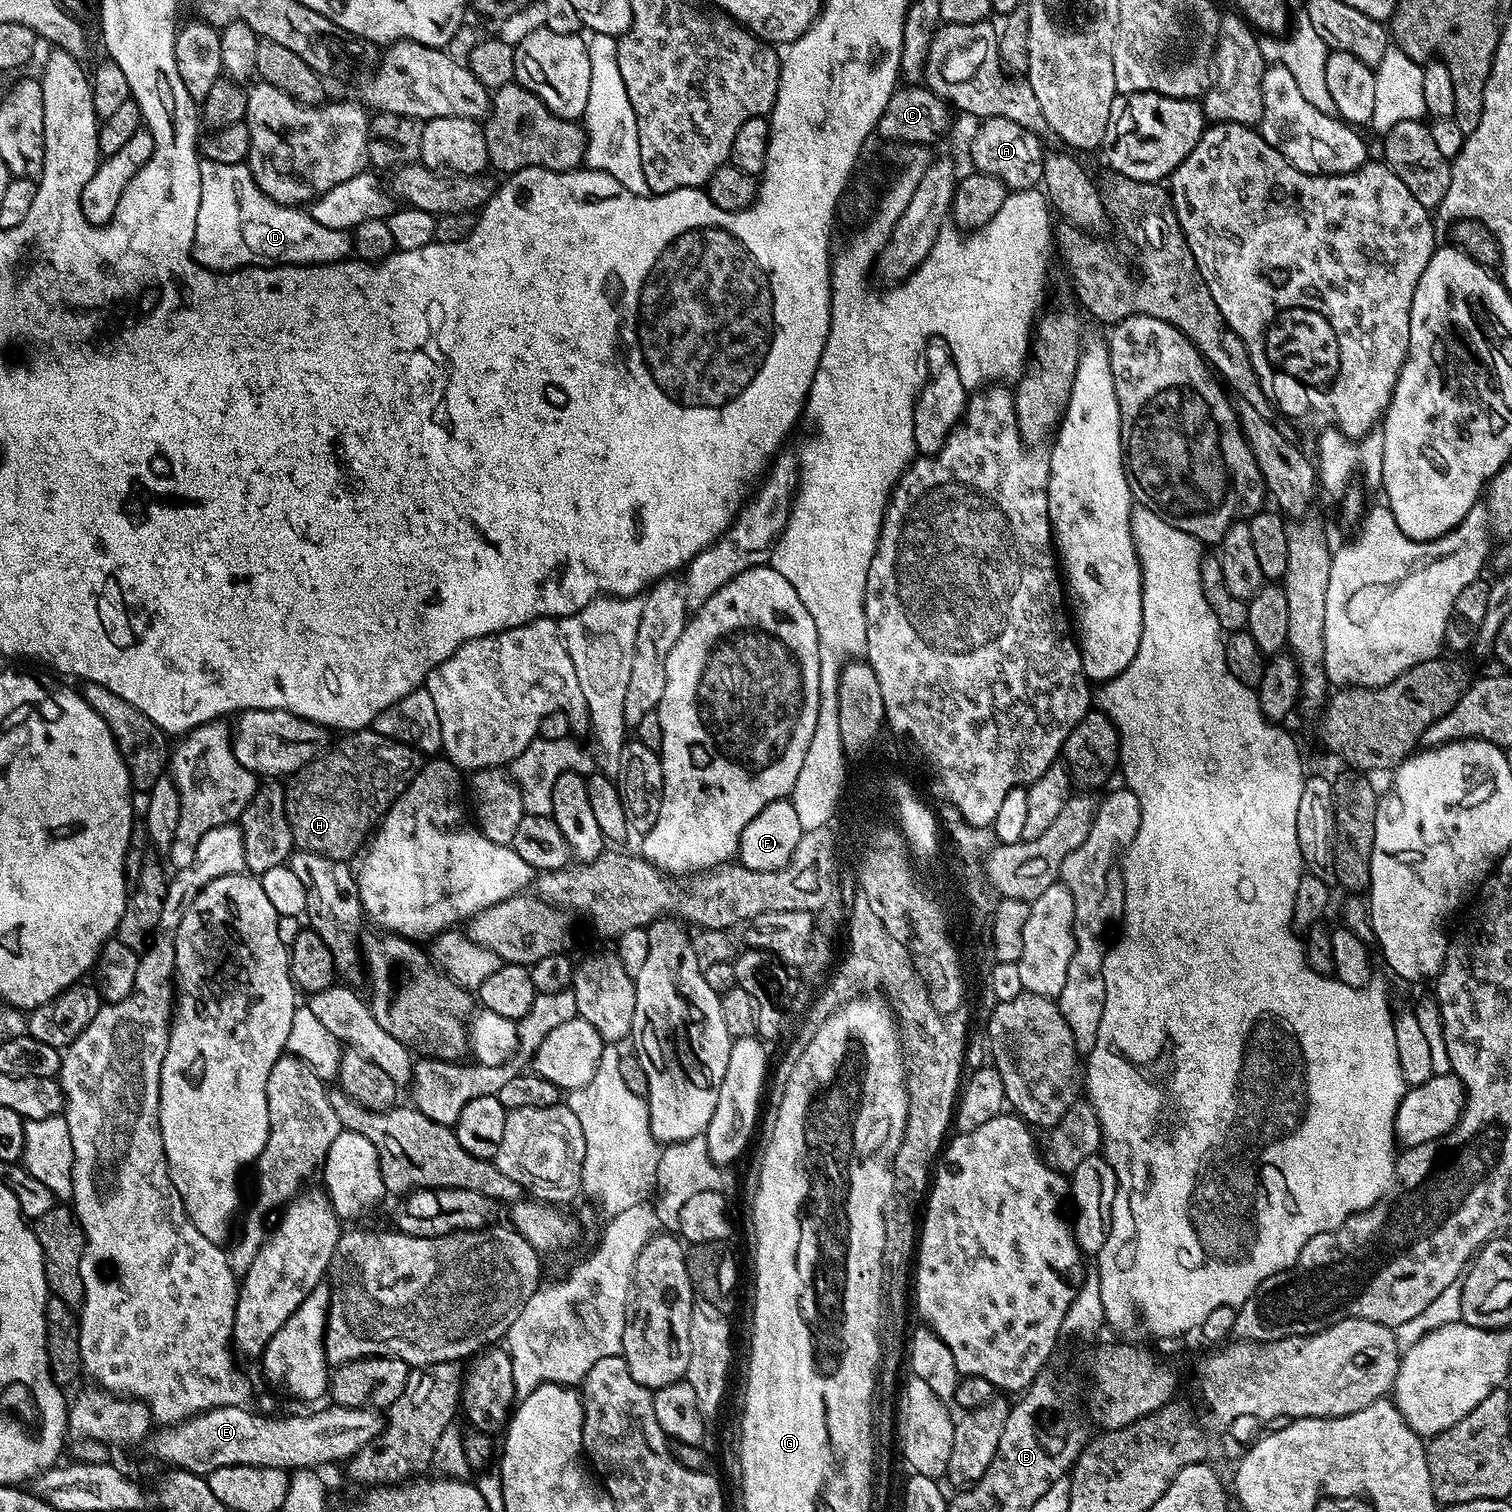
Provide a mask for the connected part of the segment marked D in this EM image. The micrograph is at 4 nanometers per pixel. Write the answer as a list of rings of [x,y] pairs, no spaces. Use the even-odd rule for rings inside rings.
[[[201,159],[200,173],[202,174],[202,202],[198,202],[198,222],[196,233],[192,243],[192,257],[204,268],[211,272],[234,272],[237,268],[249,266],[279,266],[281,264],[334,264],[349,255],[354,248],[354,240],[348,232],[342,230],[330,230],[330,226],[322,226],[322,222],[314,222],[314,218],[303,207],[291,204],[279,204],[271,200],[263,190],[254,182],[247,163],[227,164],[226,162],[214,162],[213,160]]]

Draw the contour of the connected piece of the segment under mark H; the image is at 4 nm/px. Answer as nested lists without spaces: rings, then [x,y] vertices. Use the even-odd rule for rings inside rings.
[[[371,730],[353,732],[350,740],[352,744],[346,745],[344,752],[329,750],[311,760],[287,781],[284,789],[293,845],[345,862],[365,847],[374,829],[383,821],[384,813],[426,763],[425,757],[409,744]]]

